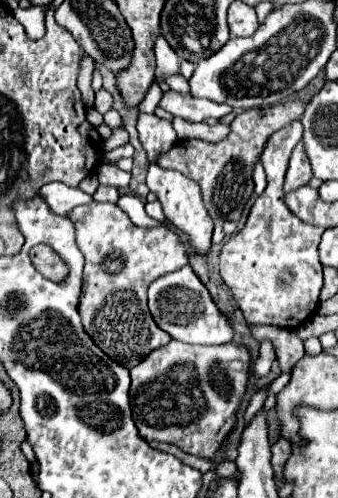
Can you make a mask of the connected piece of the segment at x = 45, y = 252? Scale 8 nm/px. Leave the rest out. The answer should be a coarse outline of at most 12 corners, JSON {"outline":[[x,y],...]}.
{"outline":[[48,245],[30,251],[32,263],[52,281],[64,281],[68,267]]}

